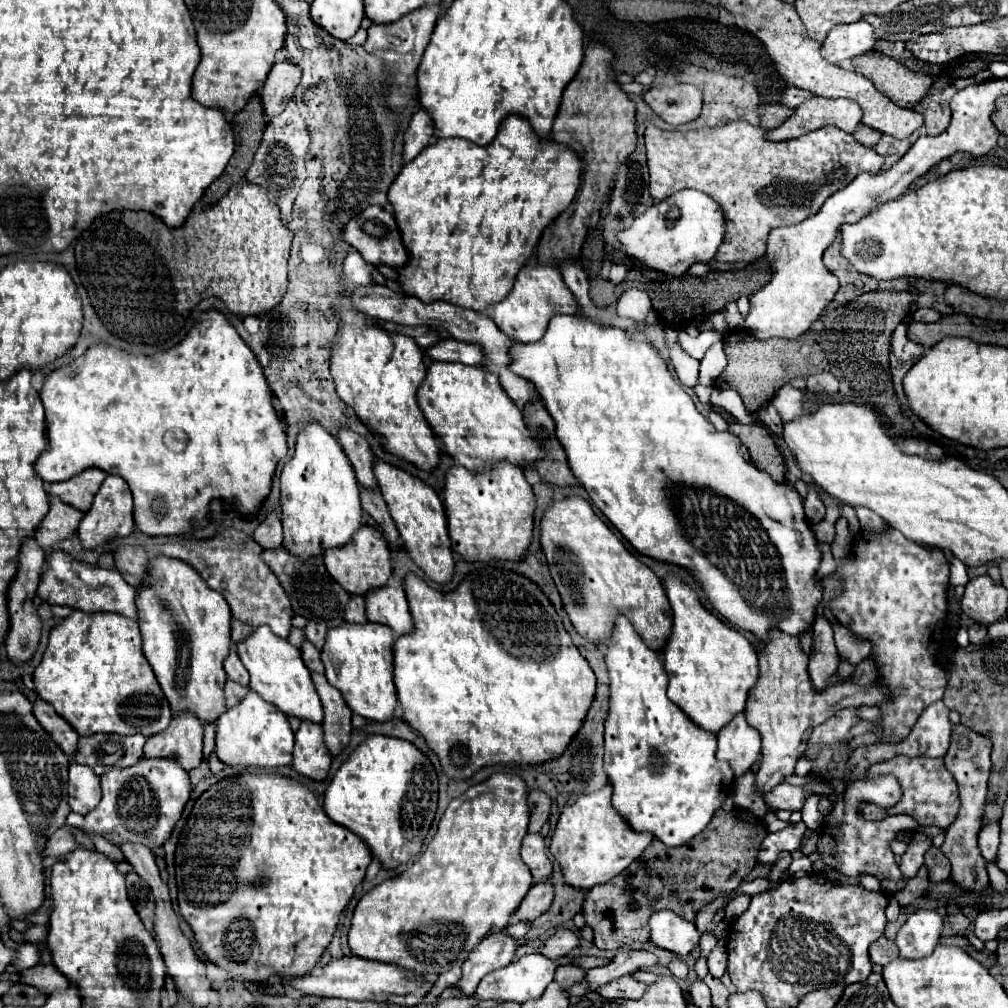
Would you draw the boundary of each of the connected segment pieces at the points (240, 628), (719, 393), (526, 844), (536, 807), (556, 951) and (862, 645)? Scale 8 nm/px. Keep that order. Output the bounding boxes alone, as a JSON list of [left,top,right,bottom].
[[232,618,252,642],[710,387,756,424],[522,834,552,884],[528,790,552,832],[542,928,578,960],[834,626,872,664]]

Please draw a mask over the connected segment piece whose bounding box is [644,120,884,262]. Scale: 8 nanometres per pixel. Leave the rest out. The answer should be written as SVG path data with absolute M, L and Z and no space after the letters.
M744 120L728 122L724 126L714 126L714 128L704 126L700 130L688 130L688 132L668 132L656 126L648 126L644 132L648 170L650 170L650 196L654 200L664 200L678 190L694 188L706 192L716 202L720 202L726 214L728 230L724 244L716 254L716 260L752 262L764 256L766 238L770 230L806 220L808 216L816 214L822 208L828 196L848 186L860 172L876 174L884 164L884 158L874 148L862 146L860 142L856 142L852 134L840 130L838 126L824 126L800 138L784 140L784 142L772 142L766 138L766 134L768 134L766 128L752 126L750 122Z

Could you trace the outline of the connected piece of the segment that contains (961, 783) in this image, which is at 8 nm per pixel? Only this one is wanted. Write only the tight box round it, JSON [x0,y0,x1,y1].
[942,724,992,890]

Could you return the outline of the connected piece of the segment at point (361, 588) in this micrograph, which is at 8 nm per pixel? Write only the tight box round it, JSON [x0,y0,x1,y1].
[324,524,392,596]

